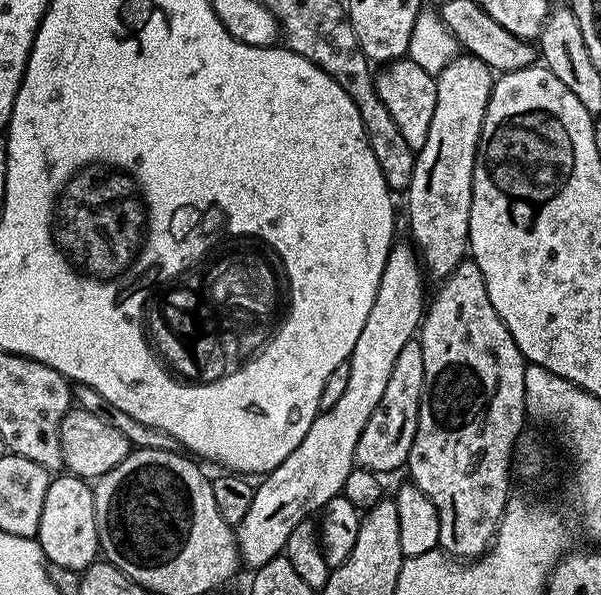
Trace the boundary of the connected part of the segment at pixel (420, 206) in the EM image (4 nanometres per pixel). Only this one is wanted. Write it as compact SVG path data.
M458 55L443 71L436 74L437 98L435 115L431 115L431 128L427 130L427 143L416 150L415 175L407 190L409 196L408 232L413 233L412 244L424 272L436 279L448 277L460 261L466 260L469 248L469 224L471 223L471 199L473 198L473 168L477 158L477 144L481 138L483 115L487 115L487 103L491 97L494 74L478 57Z

